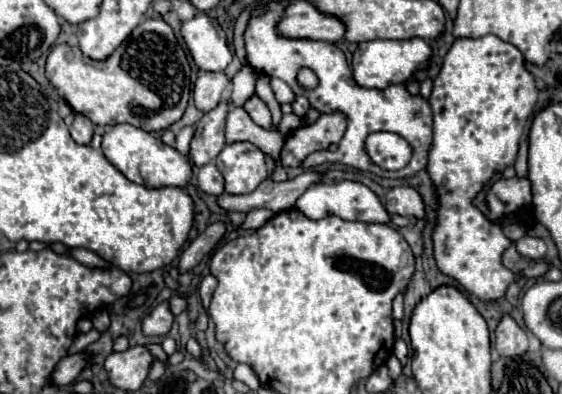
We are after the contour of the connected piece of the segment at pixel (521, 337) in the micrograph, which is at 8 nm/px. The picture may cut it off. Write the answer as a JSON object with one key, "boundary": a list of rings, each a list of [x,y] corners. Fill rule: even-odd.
{"boundary":[[[508,314],[496,326],[496,350],[500,356],[522,356],[528,350],[526,332]]]}

